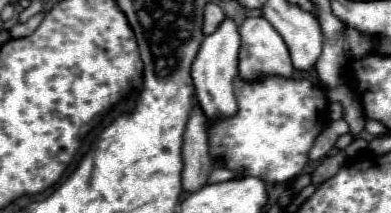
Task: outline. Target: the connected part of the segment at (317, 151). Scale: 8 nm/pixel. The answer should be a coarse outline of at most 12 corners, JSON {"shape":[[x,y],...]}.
{"shape":[[334,120],[318,134],[308,158],[322,160],[336,138],[350,132],[346,120]]}

